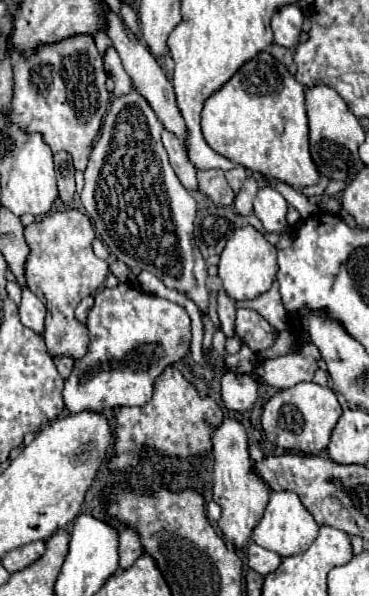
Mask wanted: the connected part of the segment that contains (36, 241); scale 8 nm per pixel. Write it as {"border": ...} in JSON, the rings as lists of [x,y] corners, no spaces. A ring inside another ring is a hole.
{"border":[[[79,208],[59,210],[43,216],[25,228],[25,240],[29,242],[29,258],[25,262],[25,284],[27,288],[47,306],[45,318],[45,344],[51,356],[81,358],[87,352],[87,326],[79,324],[73,316],[75,306],[95,294],[109,272],[105,260],[93,254],[95,230],[87,214]]]}

